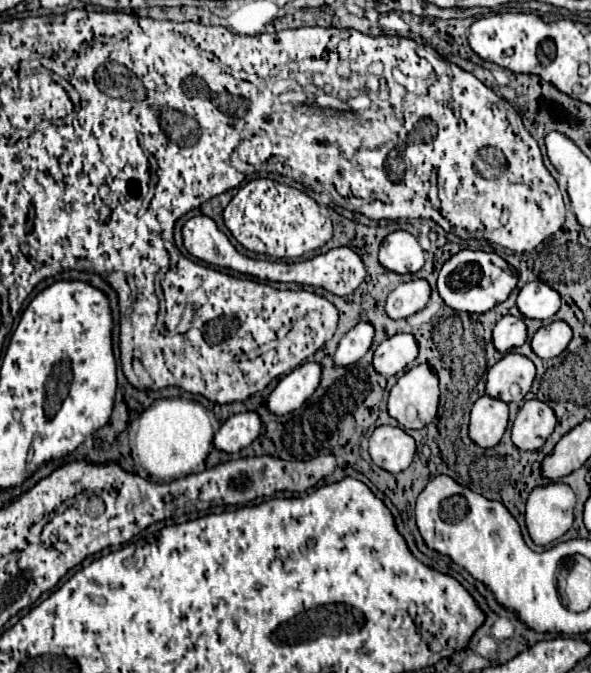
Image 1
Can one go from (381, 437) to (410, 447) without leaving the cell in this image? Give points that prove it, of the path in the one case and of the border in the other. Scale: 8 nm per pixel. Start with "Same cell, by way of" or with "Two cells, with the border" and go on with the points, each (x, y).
Same cell, by way of (381, 435)

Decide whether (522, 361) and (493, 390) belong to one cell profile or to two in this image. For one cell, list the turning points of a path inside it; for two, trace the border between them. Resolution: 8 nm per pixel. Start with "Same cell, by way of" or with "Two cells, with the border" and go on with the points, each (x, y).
Same cell, by way of (508, 378)

